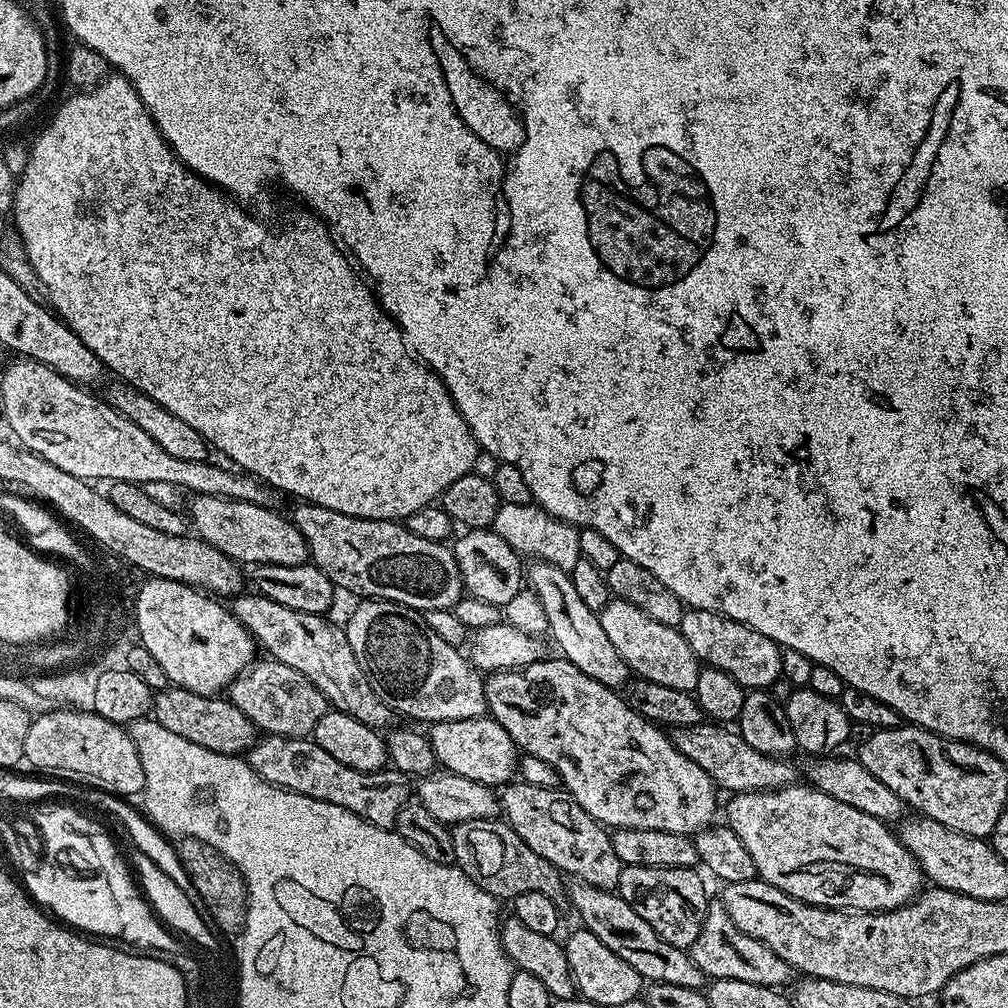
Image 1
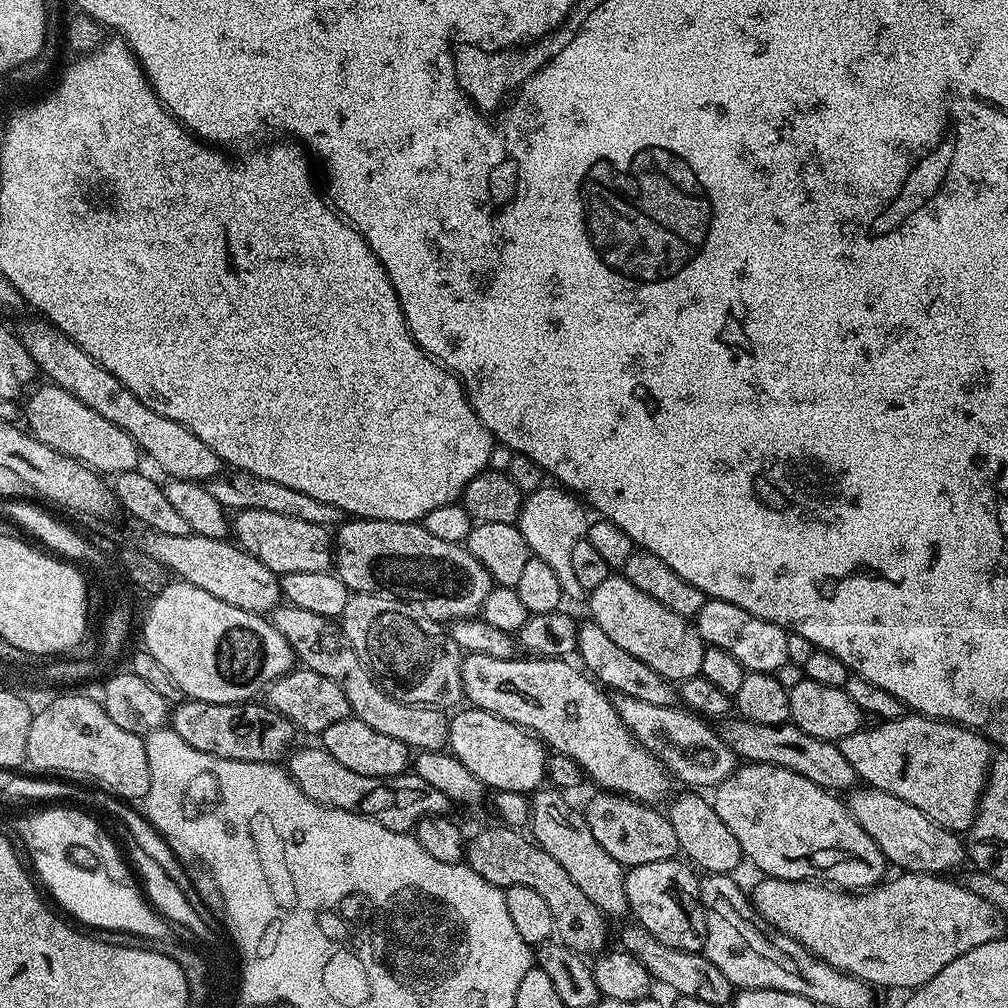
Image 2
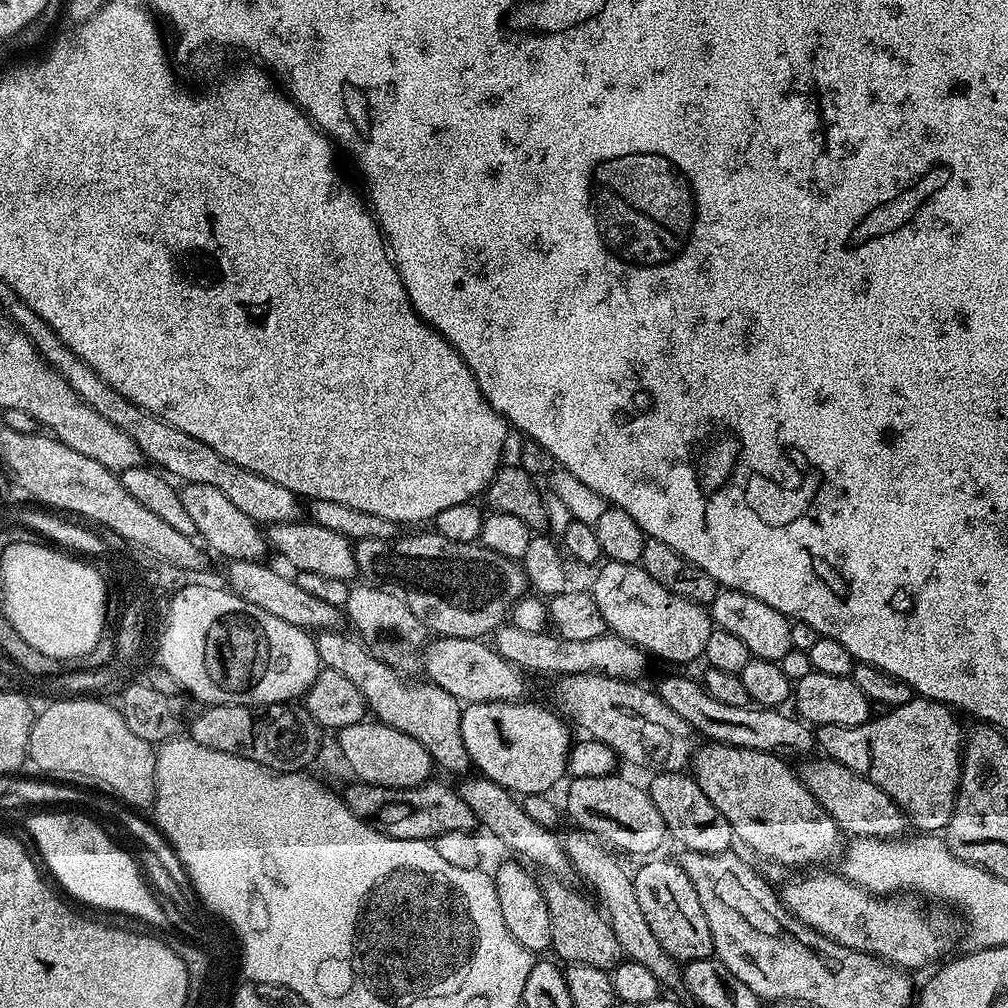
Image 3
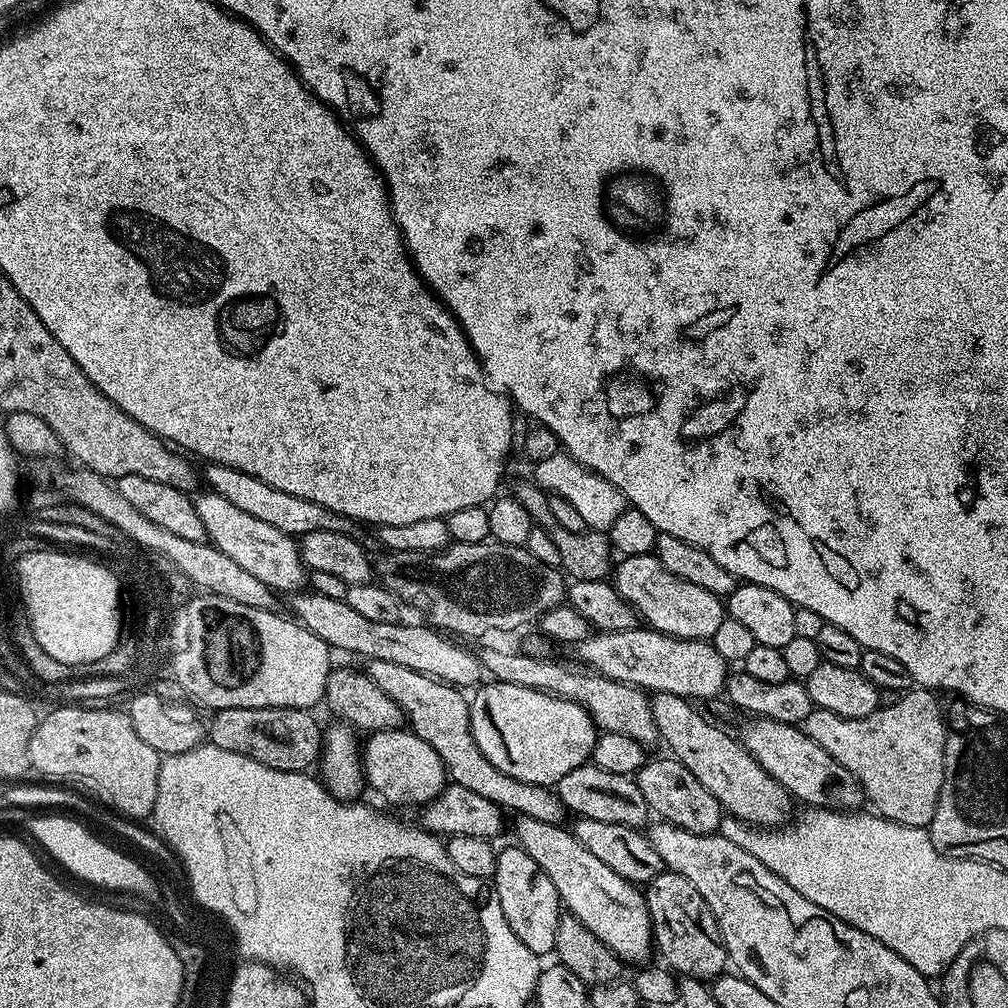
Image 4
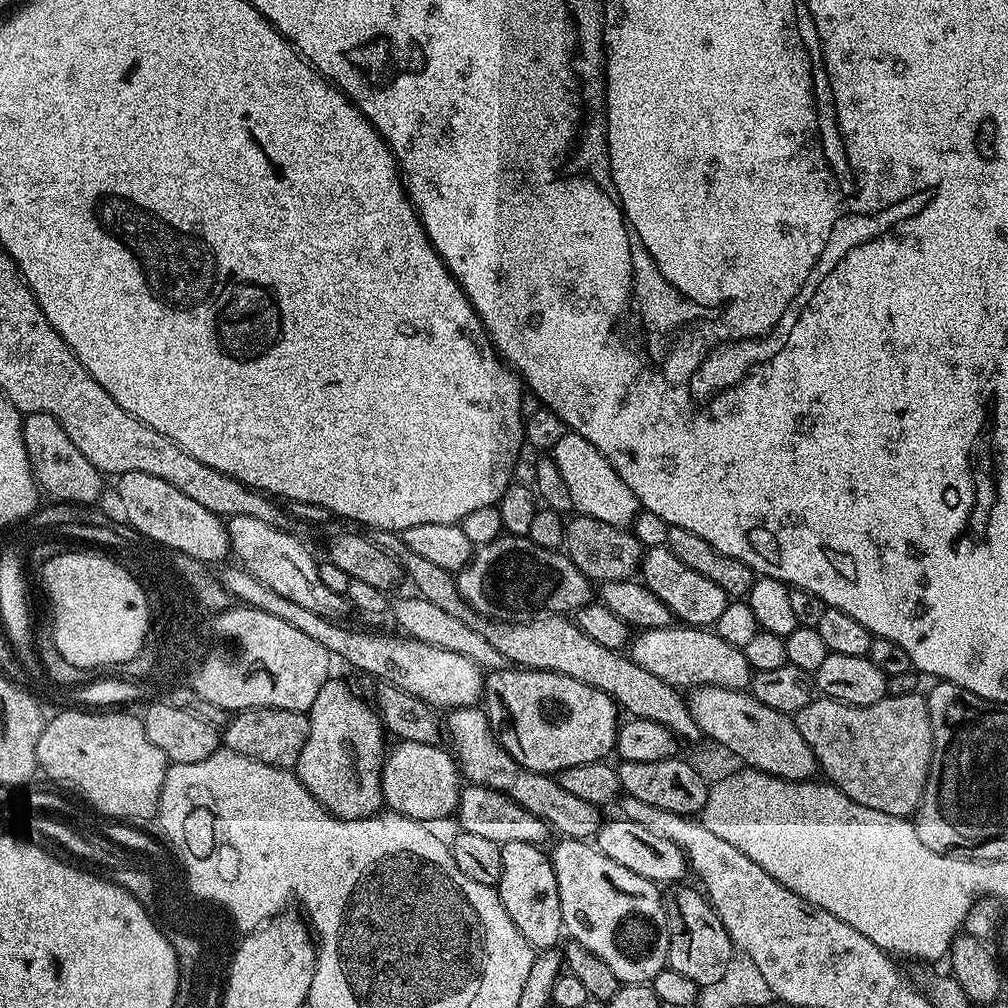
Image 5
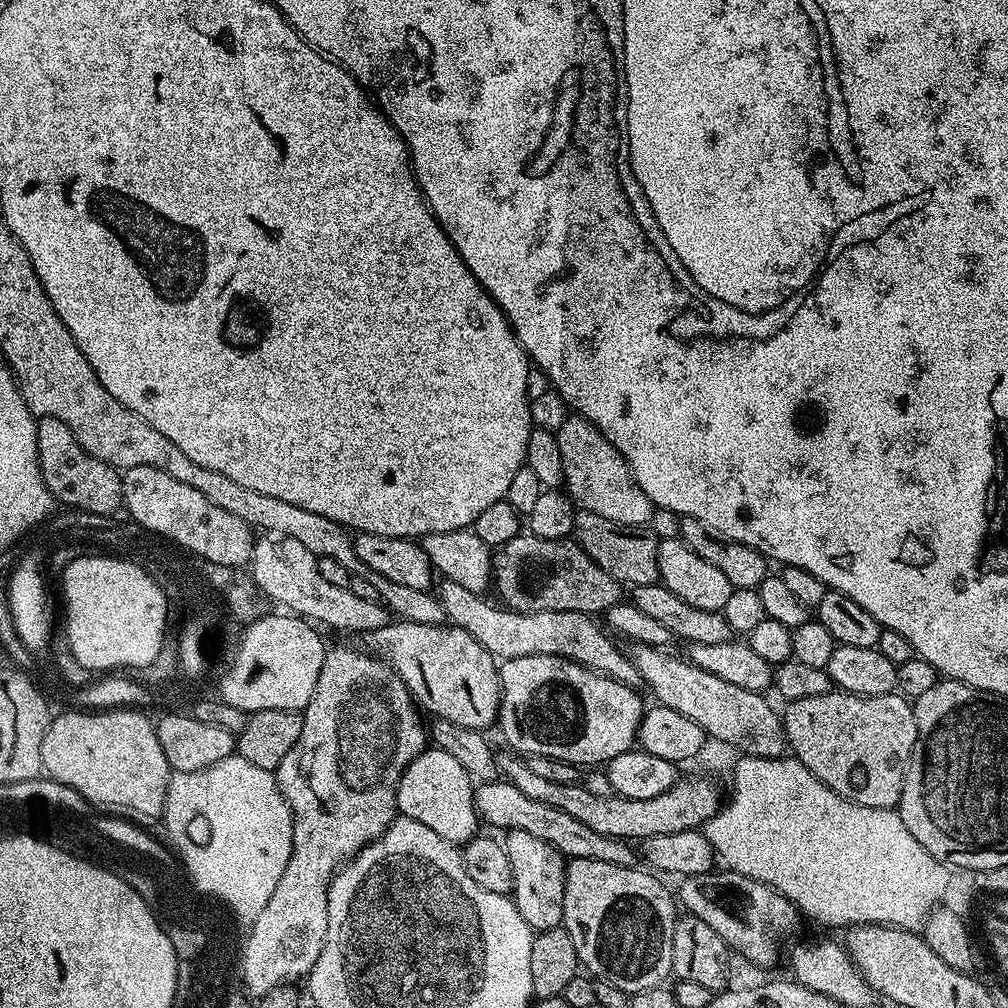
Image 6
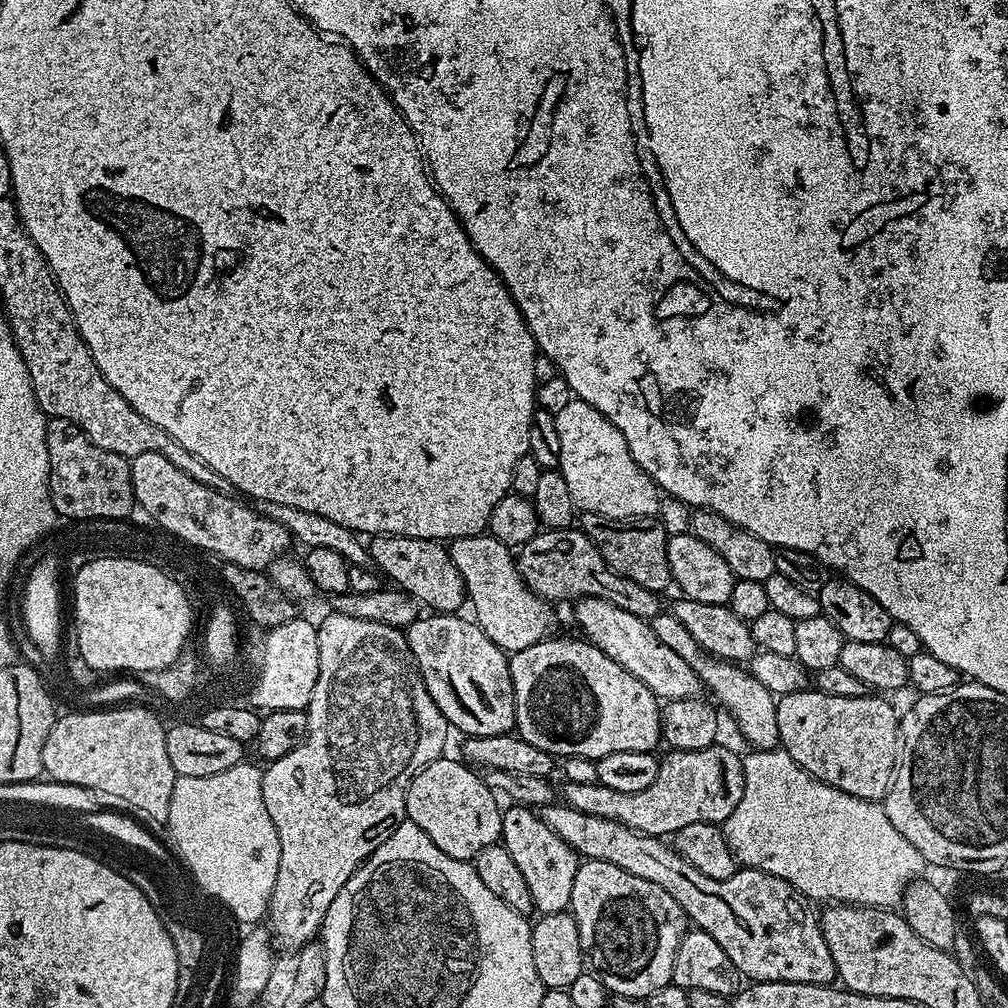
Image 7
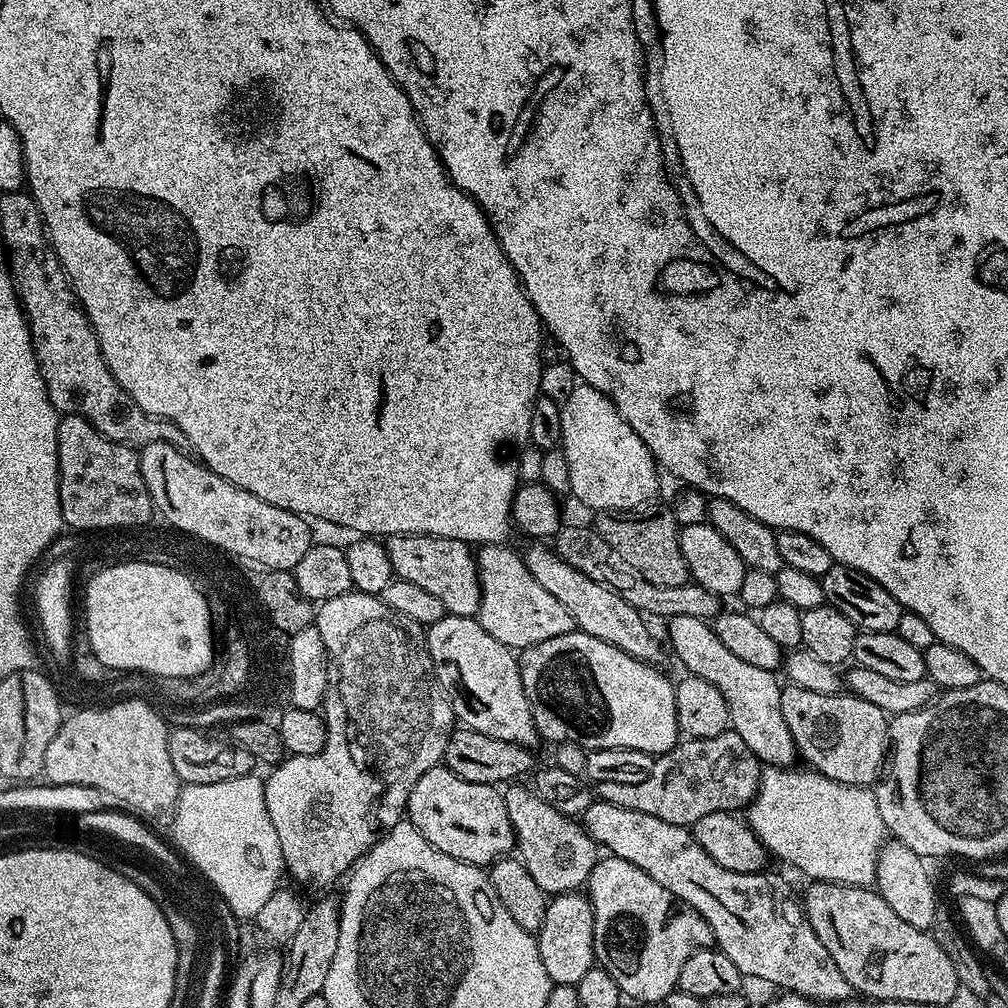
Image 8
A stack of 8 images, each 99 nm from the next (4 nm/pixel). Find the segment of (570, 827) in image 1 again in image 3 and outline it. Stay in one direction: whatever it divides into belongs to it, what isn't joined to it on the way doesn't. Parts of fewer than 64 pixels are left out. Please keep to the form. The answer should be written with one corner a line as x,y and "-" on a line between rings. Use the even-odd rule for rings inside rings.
579,830
571,831
563,833
562,836
571,871
577,872
592,887
591,895
595,897
604,915
608,917
625,957
638,962
638,966
646,966
646,970
650,970
650,974
654,974
654,978
658,978
667,991
668,988
672,991
669,993
683,993
684,977
681,965
669,952
662,950
662,942
658,942
658,938
654,938
654,933
650,931
650,925
642,915
642,906
638,906
638,894
634,894
633,873
627,872
615,860
617,857
601,843

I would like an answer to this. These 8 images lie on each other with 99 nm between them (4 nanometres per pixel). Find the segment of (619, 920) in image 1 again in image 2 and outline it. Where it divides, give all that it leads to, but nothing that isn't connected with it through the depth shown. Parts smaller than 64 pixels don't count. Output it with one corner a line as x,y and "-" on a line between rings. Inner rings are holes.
629,922
621,930
619,947
634,954
634,958
638,958
638,962
642,962
646,970
650,970
653,981
657,985
665,984
666,987
673,988
676,996
698,998
702,1002
714,1002
717,1006
731,1005
734,985
726,978
726,974
722,974
722,970
718,970
718,966
714,966
714,962
710,962
710,958
704,956
703,952
687,952
674,946
666,946
658,942
654,934
650,934
641,924
635,922

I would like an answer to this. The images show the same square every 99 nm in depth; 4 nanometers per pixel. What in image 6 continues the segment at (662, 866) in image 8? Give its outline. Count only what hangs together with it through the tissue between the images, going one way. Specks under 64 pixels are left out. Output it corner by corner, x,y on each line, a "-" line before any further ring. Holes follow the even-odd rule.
506,779
477,783
474,791
476,815
485,825
493,824
496,828
504,828
503,830
526,830
526,834
534,834
534,838
542,838
542,842
550,842
550,846
554,846
554,850
558,850
566,858
590,858
598,862
617,864
623,868
633,867
637,863
638,856
631,843
615,840
606,834
598,834
597,831
590,830
590,826
578,822
578,818
566,814
564,810
546,806
546,802
538,802
534,798
526,798
526,794
518,790
518,786
-
727,870
718,872
706,876
686,876
679,881
680,896
678,892
678,900
683,911
687,915
702,918
702,922
706,922
706,926
710,926
710,930
714,930
714,934
718,934
718,938
722,938
722,942
726,942
735,955
737,952
738,955
745,956
750,963
757,964
760,968
768,968
771,964
778,963
780,943
787,936
794,935
796,927
799,926
800,920
802,921
801,913
796,905
768,884
751,880
749,876
743,876
737,872

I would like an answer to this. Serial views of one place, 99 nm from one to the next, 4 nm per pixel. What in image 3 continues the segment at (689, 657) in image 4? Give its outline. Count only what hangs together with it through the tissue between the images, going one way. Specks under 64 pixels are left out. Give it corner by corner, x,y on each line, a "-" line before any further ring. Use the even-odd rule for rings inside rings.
505,622
496,629
494,647
503,660
510,662
522,672
526,674
545,672
546,675
552,676
551,678
579,672
597,672
619,680
635,681
647,670
650,663
649,657
639,646
615,634
586,638
586,642
574,642
572,638
562,638
548,630
543,632
522,630
510,622

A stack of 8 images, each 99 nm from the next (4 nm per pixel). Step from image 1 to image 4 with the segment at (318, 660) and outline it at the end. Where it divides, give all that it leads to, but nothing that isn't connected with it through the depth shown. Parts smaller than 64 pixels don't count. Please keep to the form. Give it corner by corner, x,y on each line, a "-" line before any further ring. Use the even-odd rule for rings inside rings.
370,660
367,661
366,671
369,678
378,682
378,687
384,693
390,694
390,698
398,702
412,733
422,738
422,742
427,742
434,754
442,758
447,779
451,783
466,786
466,790
474,790
474,794
482,794
482,798
490,798
490,802
494,802
502,810
516,812
517,817
538,818
538,822
547,824
565,823
566,806
551,787
543,788
530,782
518,782
518,778
502,774
502,770
493,766
490,758
486,758
482,750
478,750
478,742
474,742
474,734
470,730
469,697
456,685
446,684
434,676
398,666
394,662

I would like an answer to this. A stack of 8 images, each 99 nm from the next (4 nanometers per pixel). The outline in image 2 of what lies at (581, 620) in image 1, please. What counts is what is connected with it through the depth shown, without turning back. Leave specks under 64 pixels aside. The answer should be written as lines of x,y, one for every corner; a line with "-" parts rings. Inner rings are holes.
588,618
585,619
585,624
583,621
579,625
579,630
580,640
576,643
576,652
581,660
579,660
579,663
605,689
611,690
613,693
621,696
638,698
642,702
651,702
653,706
666,706
667,708
671,708
677,703
677,685
673,681
662,678
662,674
658,674
658,670
650,670
650,666
646,666
646,662
638,662
638,658
634,658
634,654
626,654
626,650
622,650
622,646
616,645
602,631
602,626
598,626
591,618

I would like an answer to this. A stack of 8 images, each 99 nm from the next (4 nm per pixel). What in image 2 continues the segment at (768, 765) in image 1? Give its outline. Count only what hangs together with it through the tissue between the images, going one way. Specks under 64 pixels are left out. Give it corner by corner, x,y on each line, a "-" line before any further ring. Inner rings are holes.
617,695
614,703
616,713
622,718
622,722
629,728
636,741
640,743
643,751
654,754
658,757
661,764
668,769
673,777
676,776
692,790
704,790
700,788
715,789
726,777
732,775
738,767
738,757
733,752
732,747
720,736
715,727
711,728
707,719
701,718
694,712
689,712
680,706
667,708
666,706
653,706
651,702
642,702
638,698

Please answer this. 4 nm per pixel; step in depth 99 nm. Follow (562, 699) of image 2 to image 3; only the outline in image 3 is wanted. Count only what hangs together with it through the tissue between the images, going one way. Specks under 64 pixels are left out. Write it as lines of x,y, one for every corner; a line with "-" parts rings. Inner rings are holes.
442,636
436,639
433,639
431,643
425,647
422,653
422,668
426,673
428,671
427,679
431,683
437,684
442,690
446,690
446,694
454,694
454,698
458,701
463,702
465,705
477,704
478,702
498,702
499,700
519,700
523,701
524,696
524,679
526,679
525,673
520,669
516,668
510,662
506,662
497,654
495,647
491,643
485,642
483,639
471,640
470,638
454,638
453,636

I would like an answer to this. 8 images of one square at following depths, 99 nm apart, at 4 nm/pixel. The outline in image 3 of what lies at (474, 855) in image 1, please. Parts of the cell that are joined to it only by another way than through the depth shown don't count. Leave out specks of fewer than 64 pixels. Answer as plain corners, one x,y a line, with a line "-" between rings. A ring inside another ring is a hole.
551,874
541,875
539,882
542,898
546,898
546,910
550,914
552,948
557,961
565,965
581,964
611,970
625,959
608,917
587,895
584,897
578,889
571,888
567,879

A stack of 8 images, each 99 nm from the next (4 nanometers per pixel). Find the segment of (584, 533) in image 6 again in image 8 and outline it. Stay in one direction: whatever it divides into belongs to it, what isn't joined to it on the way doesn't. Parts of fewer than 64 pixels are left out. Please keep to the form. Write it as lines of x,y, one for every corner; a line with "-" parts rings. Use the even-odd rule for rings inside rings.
658,503
620,511
597,511
594,527
625,562
634,566
636,573
646,578
646,582
654,582
654,586
682,586
689,583
690,577
680,549
680,528
671,507
664,505
663,508

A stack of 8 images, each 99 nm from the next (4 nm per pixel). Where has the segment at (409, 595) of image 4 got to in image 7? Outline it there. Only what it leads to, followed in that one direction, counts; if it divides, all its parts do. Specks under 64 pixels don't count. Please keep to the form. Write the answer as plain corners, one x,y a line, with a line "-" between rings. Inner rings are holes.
579,527
541,530
518,549
515,558
528,589
546,601
575,602
584,596
606,598
614,606
622,606
622,610
630,610
630,614
638,614
638,618
649,622
662,610
661,593
646,590
646,586
638,586
638,582
608,567
594,542

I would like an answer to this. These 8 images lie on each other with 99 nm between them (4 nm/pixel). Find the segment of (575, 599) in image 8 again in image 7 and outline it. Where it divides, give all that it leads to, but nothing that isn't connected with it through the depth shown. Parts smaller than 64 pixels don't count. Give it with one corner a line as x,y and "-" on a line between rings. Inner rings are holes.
584,596
575,601
574,608
577,622
584,627
583,639
598,646
602,654
614,658
622,670
634,674
634,678
638,678
638,682
645,684
661,701
701,695
702,685
694,670
690,670
690,662
684,661
670,650
670,646
663,644
649,621
638,618
638,614
630,614
630,610
622,610
622,606
614,606
614,602
606,598

